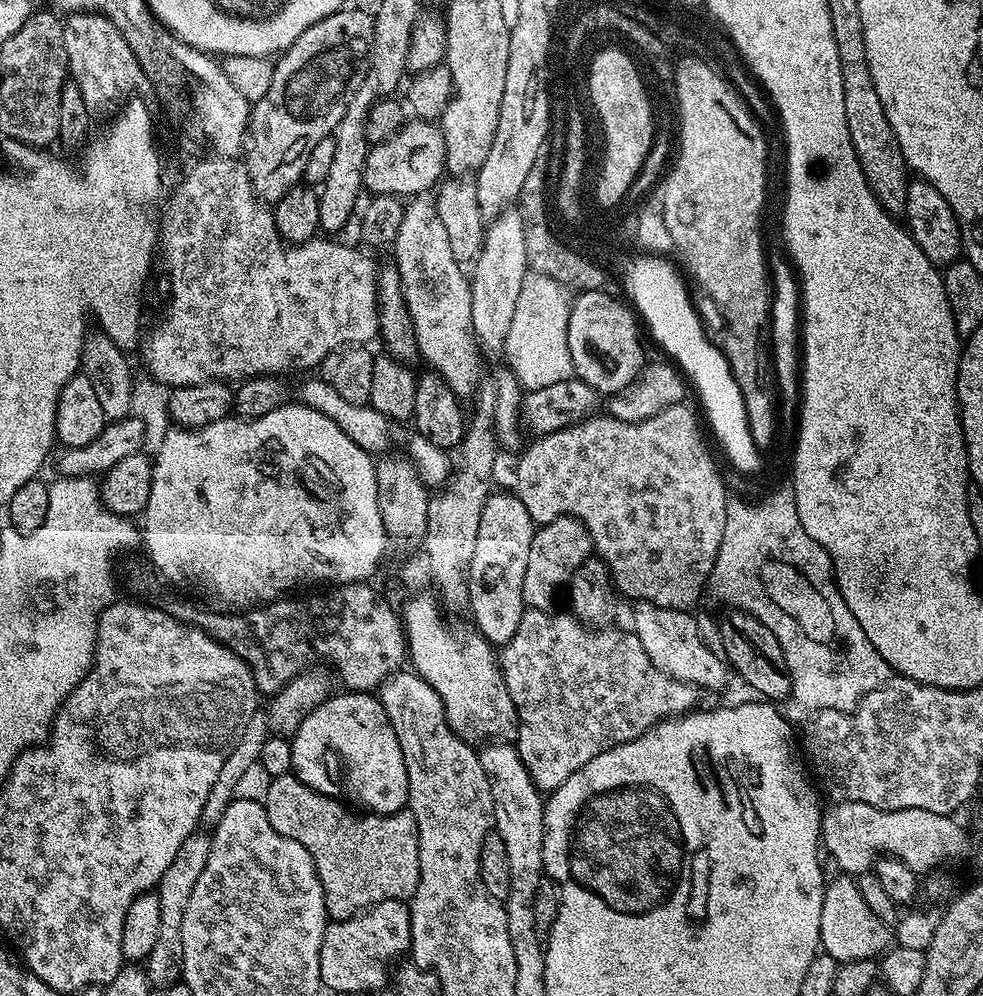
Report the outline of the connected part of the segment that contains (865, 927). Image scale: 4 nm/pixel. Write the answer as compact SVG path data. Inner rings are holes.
M836 874L833 880L831 877L827 881L822 898L822 926L820 927L820 948L823 955L834 958L840 964L849 964L855 960L871 960L879 957L889 947L888 932L890 932L889 925L884 924L882 918L878 918L878 914L870 910L870 906L866 906L857 881L851 875Z

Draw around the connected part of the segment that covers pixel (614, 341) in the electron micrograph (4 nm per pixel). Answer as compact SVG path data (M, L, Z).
M608 290L581 291L573 299L568 319L568 349L574 376L588 383L596 393L603 394L605 397L613 396L616 392L621 392L623 388L633 384L646 363L644 344L640 341L642 324L637 313L619 295L611 296L609 292Z

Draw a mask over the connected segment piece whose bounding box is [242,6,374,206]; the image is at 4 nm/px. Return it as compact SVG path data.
M345 6L340 11L310 25L275 61L270 90L266 90L265 96L252 104L246 151L242 156L254 190L261 200L275 206L282 198L282 194L286 194L286 190L301 183L306 173L310 150L314 150L314 146L318 146L322 138L335 133L338 122L342 122L342 114L346 114L350 106L350 98L354 98L358 86L362 86L373 42L373 13Z

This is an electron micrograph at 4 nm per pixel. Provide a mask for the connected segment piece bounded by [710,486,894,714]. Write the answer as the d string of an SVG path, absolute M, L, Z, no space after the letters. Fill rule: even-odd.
M791 487L776 488L757 504L729 499L726 506L726 534L722 534L722 546L714 562L711 591L716 591L733 609L749 612L776 635L786 654L786 666L792 679L791 703L796 703L807 714L826 710L851 712L870 690L878 690L894 675L892 668L874 650L874 642L866 638L866 630L858 626L858 618L850 614L850 606L836 587L832 560L828 552L806 534L802 518L798 518L798 506Z

